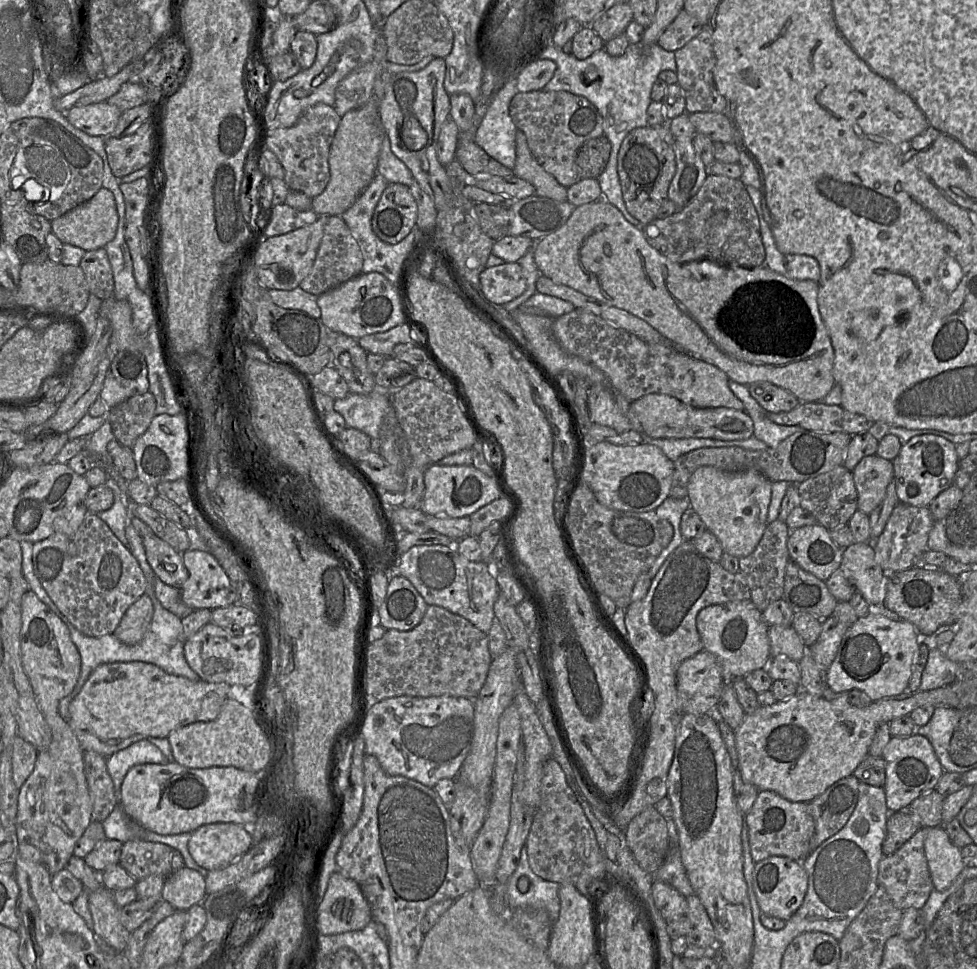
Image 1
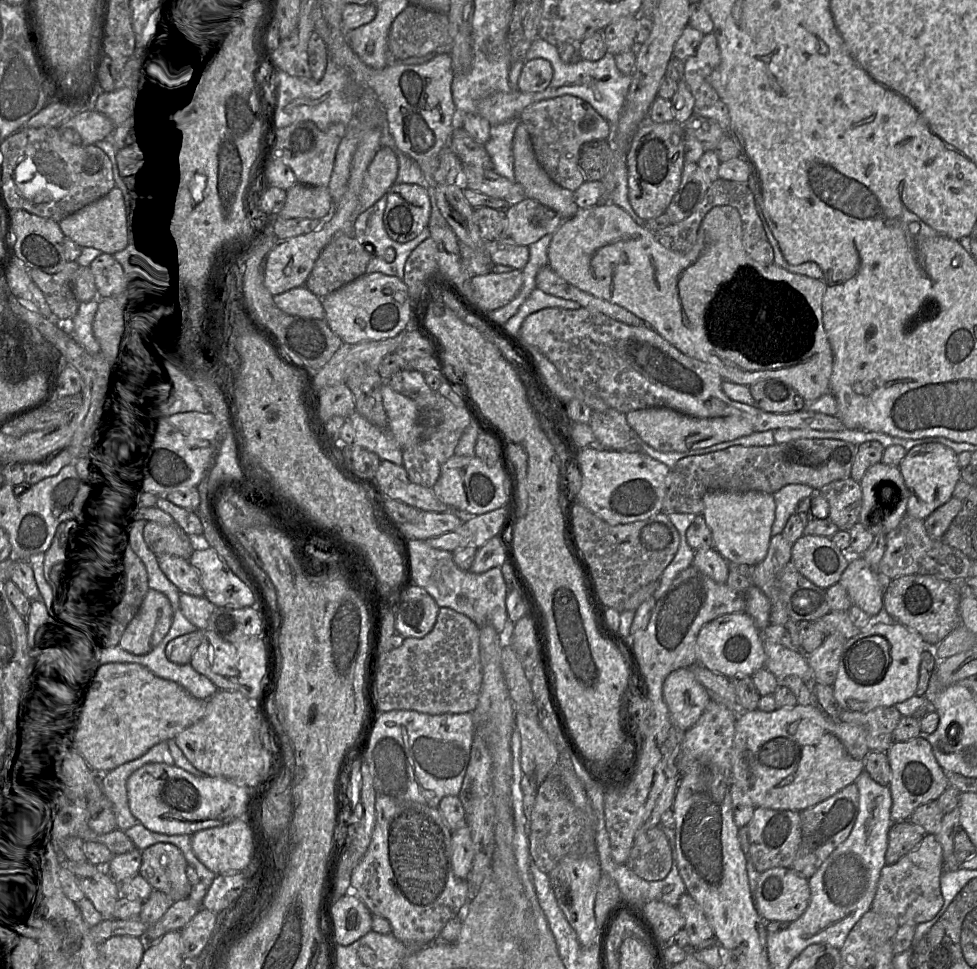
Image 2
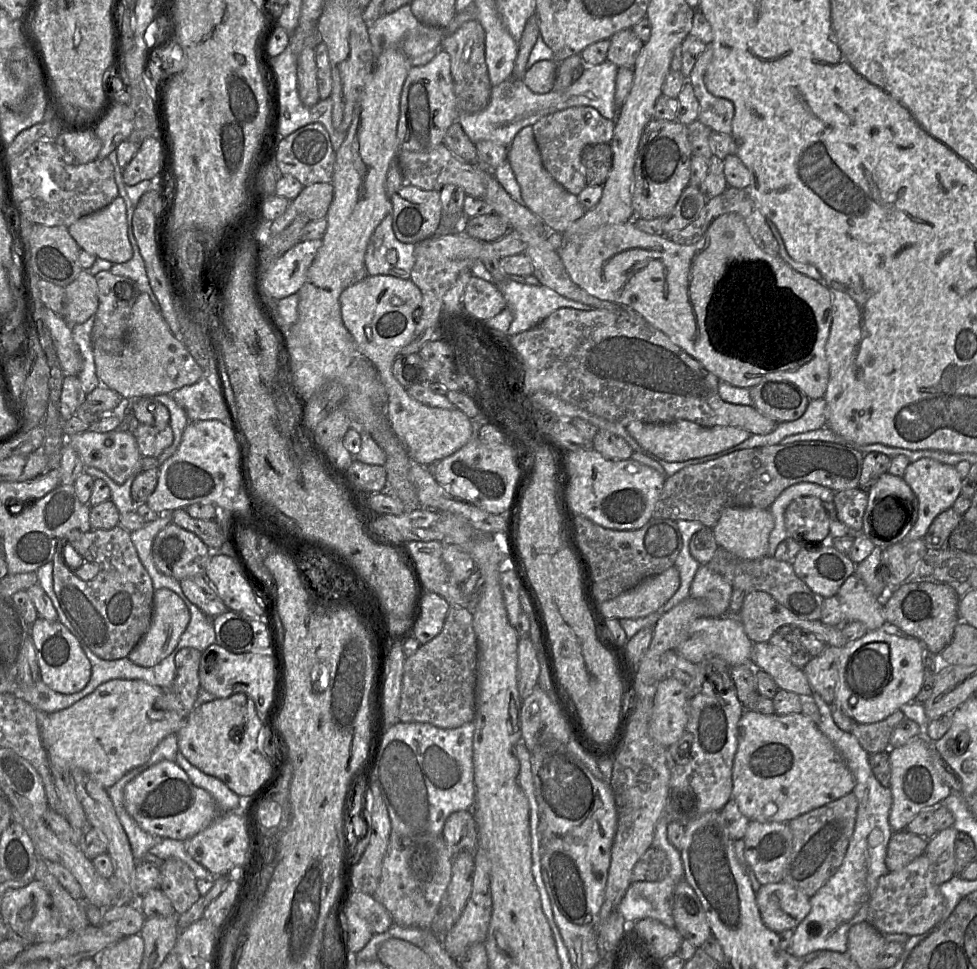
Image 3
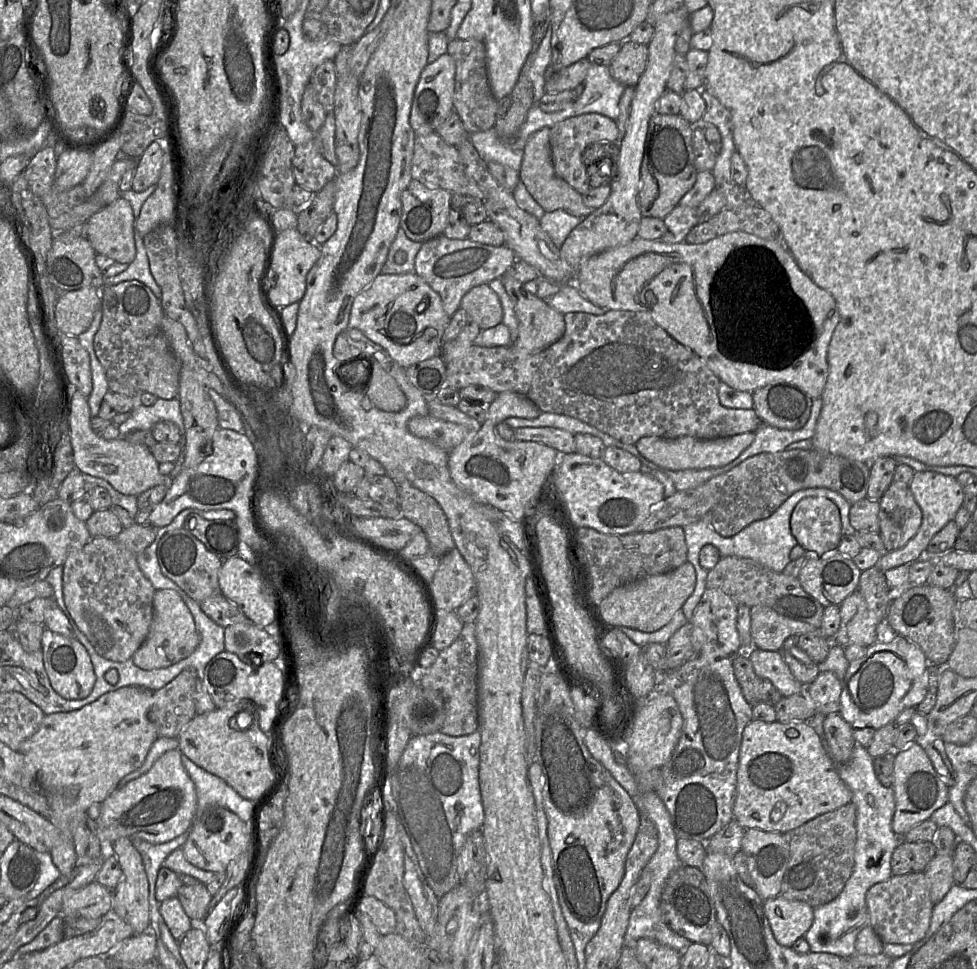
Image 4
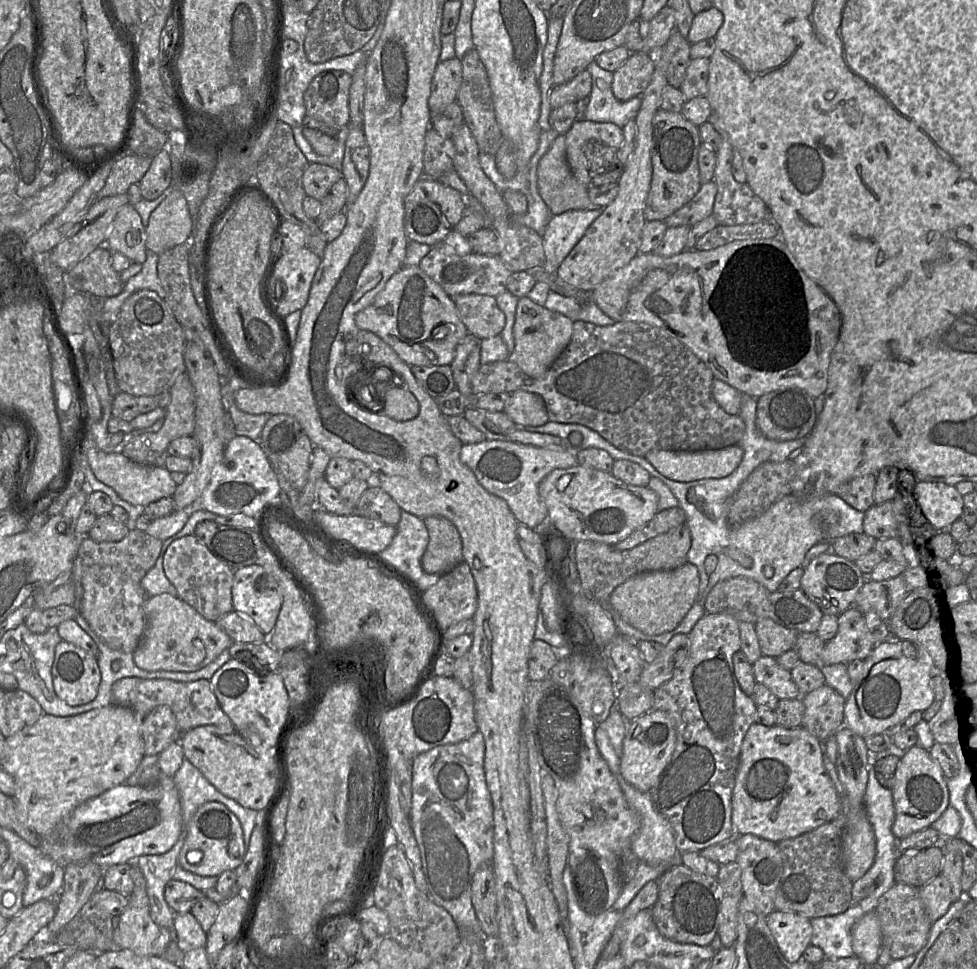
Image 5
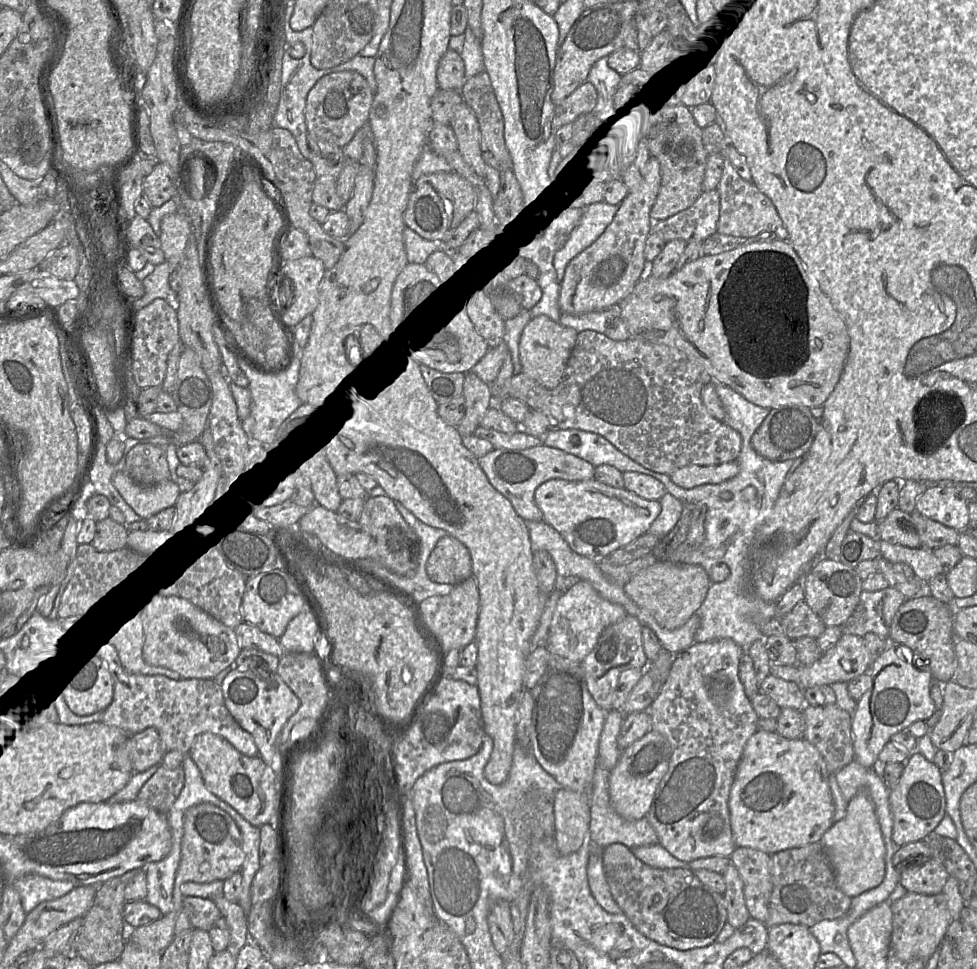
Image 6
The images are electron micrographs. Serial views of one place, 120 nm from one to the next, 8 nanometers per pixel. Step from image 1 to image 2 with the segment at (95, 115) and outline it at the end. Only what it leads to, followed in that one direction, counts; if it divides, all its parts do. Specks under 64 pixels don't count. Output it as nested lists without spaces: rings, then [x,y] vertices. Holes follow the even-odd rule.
[[[87,109],[64,121],[60,127],[74,129],[81,137],[82,145],[92,145],[107,137],[113,128],[110,119],[94,109]]]

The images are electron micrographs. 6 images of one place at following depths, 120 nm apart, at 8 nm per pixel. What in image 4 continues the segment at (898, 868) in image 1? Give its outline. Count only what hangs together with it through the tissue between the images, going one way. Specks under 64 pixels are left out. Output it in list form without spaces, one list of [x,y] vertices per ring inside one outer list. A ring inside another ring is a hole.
[[[924,872],[891,876],[887,881],[873,885],[866,894],[869,925],[885,944],[911,944],[926,935],[932,917],[930,899]]]

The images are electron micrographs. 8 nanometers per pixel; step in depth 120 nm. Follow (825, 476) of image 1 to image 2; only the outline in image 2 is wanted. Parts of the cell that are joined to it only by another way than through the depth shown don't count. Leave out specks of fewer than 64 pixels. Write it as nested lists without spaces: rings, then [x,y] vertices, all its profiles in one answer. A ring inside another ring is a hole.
[[[851,477],[833,481],[816,490],[829,504],[828,518],[839,530],[849,531],[859,522],[862,508],[862,489]]]

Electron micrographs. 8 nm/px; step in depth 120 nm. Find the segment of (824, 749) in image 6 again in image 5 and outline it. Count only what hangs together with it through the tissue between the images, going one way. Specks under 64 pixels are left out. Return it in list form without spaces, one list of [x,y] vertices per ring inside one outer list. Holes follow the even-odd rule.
[[[828,684],[801,698],[805,707],[802,726],[819,741],[833,737],[845,726],[845,699]]]

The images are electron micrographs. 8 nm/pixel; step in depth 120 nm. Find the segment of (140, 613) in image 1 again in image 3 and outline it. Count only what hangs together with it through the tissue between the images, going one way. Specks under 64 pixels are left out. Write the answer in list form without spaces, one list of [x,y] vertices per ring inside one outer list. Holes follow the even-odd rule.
[[[168,588],[155,590],[153,615],[149,630],[129,653],[128,658],[136,665],[153,667],[167,658],[176,649],[190,621],[189,610],[178,594]]]

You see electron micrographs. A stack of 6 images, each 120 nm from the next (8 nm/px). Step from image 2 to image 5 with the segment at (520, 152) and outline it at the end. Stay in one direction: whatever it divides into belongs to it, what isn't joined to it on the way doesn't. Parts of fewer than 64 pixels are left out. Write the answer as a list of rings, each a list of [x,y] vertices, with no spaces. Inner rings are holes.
[[[563,135],[554,138],[548,151],[536,167],[539,195],[552,215],[569,210],[598,210],[600,206],[589,199],[588,188],[572,174],[566,160]]]

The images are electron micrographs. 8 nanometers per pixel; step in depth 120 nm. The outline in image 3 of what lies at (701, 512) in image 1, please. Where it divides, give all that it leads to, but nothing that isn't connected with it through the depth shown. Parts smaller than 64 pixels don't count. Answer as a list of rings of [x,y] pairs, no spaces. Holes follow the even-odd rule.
[[[730,507],[722,511],[712,528],[720,547],[744,559],[759,559],[768,555],[769,536],[774,518],[769,509]]]

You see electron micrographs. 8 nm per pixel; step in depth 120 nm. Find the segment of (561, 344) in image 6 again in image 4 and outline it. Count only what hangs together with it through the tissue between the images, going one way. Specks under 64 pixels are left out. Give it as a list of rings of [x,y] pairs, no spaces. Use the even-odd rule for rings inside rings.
[[[509,275],[501,277],[506,292],[511,298],[519,324],[519,334],[514,347],[526,354],[535,354],[557,342],[565,333],[564,314],[550,307],[543,299],[529,293],[523,284]]]

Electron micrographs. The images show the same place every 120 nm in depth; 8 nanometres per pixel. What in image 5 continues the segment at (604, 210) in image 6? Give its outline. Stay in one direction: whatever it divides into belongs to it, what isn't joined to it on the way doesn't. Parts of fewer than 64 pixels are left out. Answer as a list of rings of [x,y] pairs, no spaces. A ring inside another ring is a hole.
[[[602,209],[569,210],[552,215],[541,235],[546,257],[543,266],[556,271],[588,227],[599,217]]]

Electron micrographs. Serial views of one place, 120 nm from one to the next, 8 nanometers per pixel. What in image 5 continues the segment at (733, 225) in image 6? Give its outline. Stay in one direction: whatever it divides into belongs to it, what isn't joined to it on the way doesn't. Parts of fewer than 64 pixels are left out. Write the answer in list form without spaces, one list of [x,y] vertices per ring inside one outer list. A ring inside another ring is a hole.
[[[717,114],[710,115],[708,122],[713,125],[714,129],[721,135],[722,142],[717,155],[717,163],[714,171],[713,182],[717,186],[714,207],[712,215],[719,225],[742,225],[753,224],[758,222],[772,222],[772,214],[764,201],[759,198],[747,183],[739,183],[734,179],[732,174],[732,160],[734,148],[730,142],[729,135],[724,128],[724,124]]]

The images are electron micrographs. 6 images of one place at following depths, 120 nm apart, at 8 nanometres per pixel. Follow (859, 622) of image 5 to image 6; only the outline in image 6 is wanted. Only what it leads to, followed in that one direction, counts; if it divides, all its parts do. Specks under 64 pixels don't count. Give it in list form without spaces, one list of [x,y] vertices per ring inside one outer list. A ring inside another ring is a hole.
[[[843,633],[836,645],[809,666],[799,667],[796,682],[802,690],[836,682],[848,683],[865,673],[871,666],[871,657],[861,636]]]

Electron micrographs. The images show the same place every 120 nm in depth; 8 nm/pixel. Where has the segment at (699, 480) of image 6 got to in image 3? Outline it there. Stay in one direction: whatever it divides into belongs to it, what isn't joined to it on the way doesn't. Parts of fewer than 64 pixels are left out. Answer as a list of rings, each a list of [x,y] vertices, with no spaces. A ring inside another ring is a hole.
[[[688,420],[670,423],[632,421],[626,429],[645,450],[666,462],[684,462],[717,454],[742,443],[752,435],[750,432],[737,427],[703,427]]]

